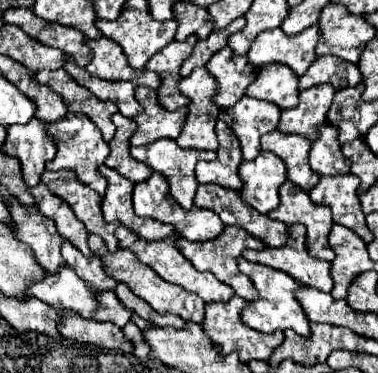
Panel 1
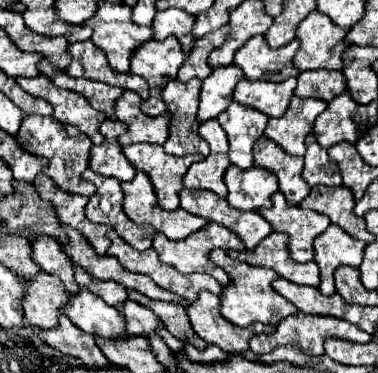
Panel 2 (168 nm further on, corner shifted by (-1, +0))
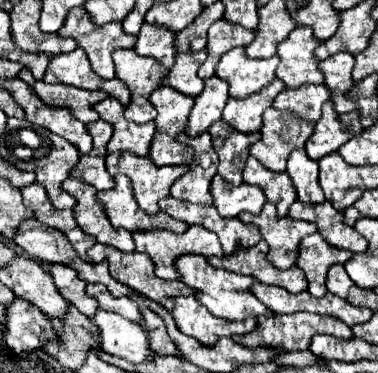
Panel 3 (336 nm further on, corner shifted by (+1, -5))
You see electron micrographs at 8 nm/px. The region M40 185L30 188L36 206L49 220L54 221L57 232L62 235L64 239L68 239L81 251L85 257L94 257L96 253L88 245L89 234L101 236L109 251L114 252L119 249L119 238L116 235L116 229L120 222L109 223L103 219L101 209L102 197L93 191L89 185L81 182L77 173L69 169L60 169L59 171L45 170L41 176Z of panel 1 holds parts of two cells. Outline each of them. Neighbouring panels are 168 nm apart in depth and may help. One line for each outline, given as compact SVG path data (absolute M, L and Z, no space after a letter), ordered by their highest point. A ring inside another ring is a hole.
M69 169L45 170L41 181L49 191L68 203L76 218L84 223L89 234L99 235L104 239L109 251L114 252L120 248L116 235L120 222L109 223L103 219L101 195L81 182L77 173Z
M44 183L30 188L30 193L36 201L36 206L39 207L38 211L54 221L59 235L73 243L73 246L77 247L85 257L96 256L88 245L89 232L84 223L76 218L75 212L71 210L68 203L49 191Z

